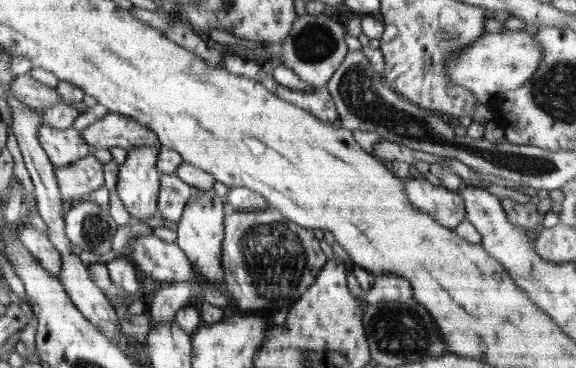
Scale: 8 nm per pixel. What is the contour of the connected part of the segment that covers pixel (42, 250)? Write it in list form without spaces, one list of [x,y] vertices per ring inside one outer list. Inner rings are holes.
[[[25,224],[19,227],[18,235],[20,241],[24,244],[24,248],[32,253],[32,258],[36,258],[36,262],[50,272],[52,276],[56,276],[60,280],[60,272],[62,272],[62,257],[60,253],[54,249],[52,243],[44,232],[38,232],[31,224]]]

